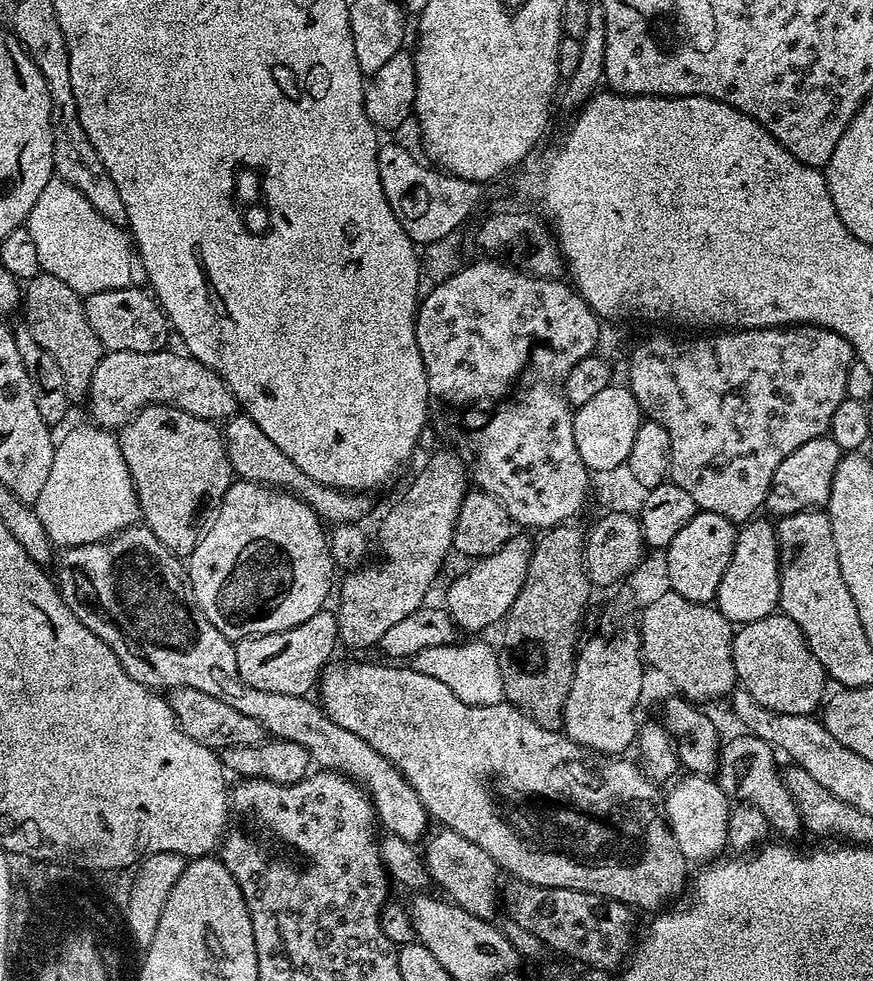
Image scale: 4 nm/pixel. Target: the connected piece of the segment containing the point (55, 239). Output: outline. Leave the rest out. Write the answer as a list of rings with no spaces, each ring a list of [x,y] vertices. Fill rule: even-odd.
[[[54,174],[38,194],[26,226],[38,249],[41,273],[66,282],[81,298],[104,290],[122,290],[133,283],[134,248],[125,229],[102,218],[70,182],[59,176]]]

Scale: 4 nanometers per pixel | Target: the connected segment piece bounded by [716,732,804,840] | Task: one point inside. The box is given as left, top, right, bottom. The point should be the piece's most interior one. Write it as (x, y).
(747, 764)

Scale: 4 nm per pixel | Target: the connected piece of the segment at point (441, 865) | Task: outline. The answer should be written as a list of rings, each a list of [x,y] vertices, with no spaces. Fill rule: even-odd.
[[[439,829],[438,833],[431,833],[427,837],[427,844],[422,850],[422,859],[427,866],[428,875],[434,884],[438,884],[446,893],[444,893],[454,904],[466,910],[467,913],[474,914],[475,917],[482,917],[483,920],[493,919],[497,908],[498,912],[498,884],[496,882],[500,869],[497,867],[490,854],[486,853],[480,846],[474,842],[463,838],[460,834],[448,829]]]

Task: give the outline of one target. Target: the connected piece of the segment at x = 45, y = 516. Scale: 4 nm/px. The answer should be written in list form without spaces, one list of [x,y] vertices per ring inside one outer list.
[[[99,426],[87,427],[72,428],[61,440],[59,437],[54,454],[54,466],[50,466],[46,486],[42,494],[38,494],[34,505],[38,518],[42,518],[42,526],[46,526],[46,534],[53,545],[64,548],[107,540],[116,533],[123,532],[125,528],[133,527],[137,523],[140,510],[140,504],[136,501],[136,487],[130,478],[126,458],[122,458],[119,439],[111,431]]]

